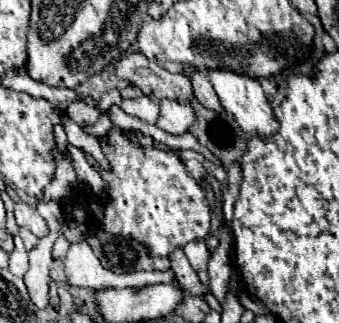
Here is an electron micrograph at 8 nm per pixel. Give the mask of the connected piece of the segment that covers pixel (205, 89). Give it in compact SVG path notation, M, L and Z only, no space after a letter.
M196 70L190 78L192 78L192 86L194 86L194 98L196 98L204 108L216 110L216 112L222 114L224 108L222 108L218 96L216 96L216 92L214 92L208 76L206 76L204 72L198 72L198 70Z

